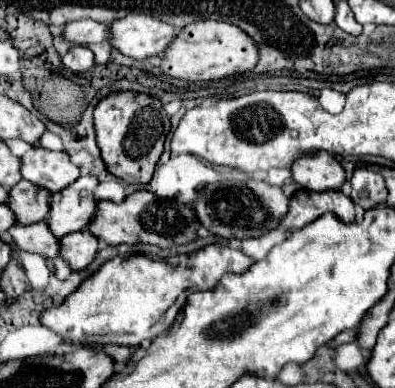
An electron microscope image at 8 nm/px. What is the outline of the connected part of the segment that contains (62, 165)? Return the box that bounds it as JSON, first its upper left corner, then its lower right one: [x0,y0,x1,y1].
[21,146,81,194]

